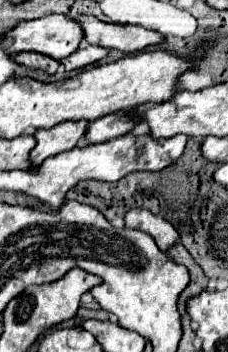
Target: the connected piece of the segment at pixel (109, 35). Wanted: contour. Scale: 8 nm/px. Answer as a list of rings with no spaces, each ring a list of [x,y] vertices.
[[[78,18],[84,28],[84,38],[88,44],[98,44],[104,48],[116,48],[126,54],[136,54],[146,46],[162,44],[164,36],[160,32],[134,26],[134,24],[112,24],[96,18]]]

